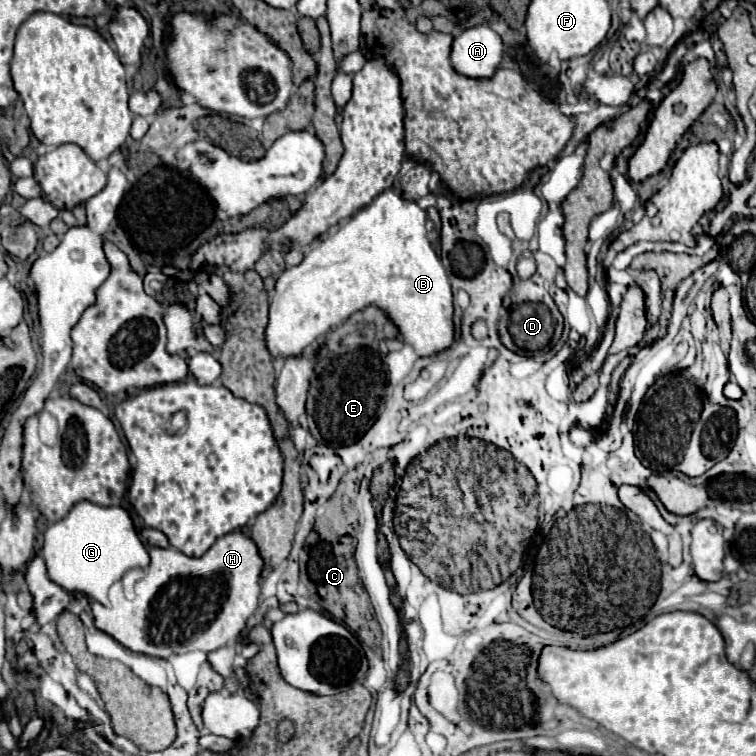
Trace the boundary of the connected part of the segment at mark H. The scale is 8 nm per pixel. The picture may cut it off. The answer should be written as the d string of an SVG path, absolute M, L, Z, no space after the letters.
M229 533L223 535L213 543L213 547L203 557L187 557L177 549L161 549L149 547L151 563L147 567L147 575L143 581L137 583L137 597L135 601L123 599L121 593L111 593L111 607L103 607L101 603L93 603L93 617L95 627L111 635L123 647L145 653L151 657L171 657L175 653L187 651L203 651L211 653L229 641L237 639L245 629L247 619L257 607L257 597L261 591L261 557L257 553L255 543L245 537L243 533Z

